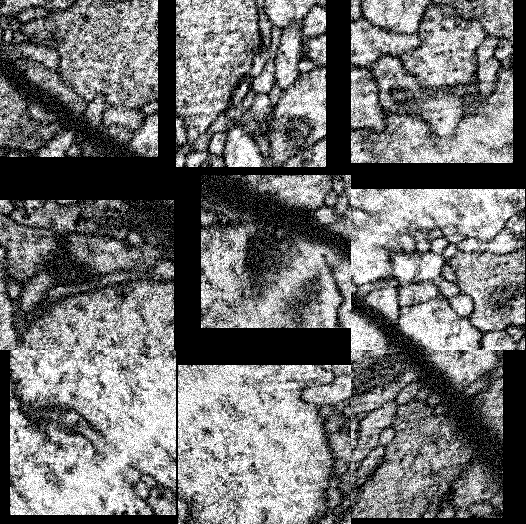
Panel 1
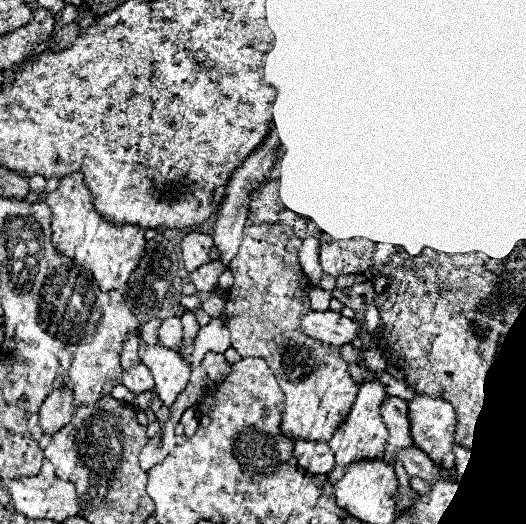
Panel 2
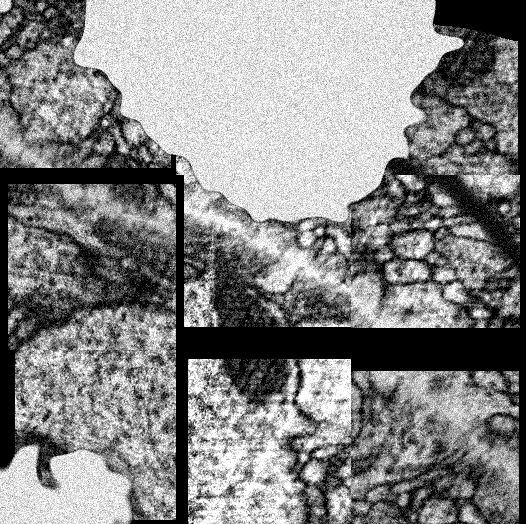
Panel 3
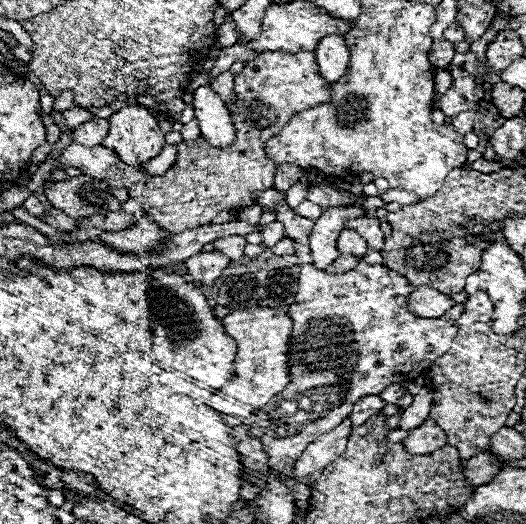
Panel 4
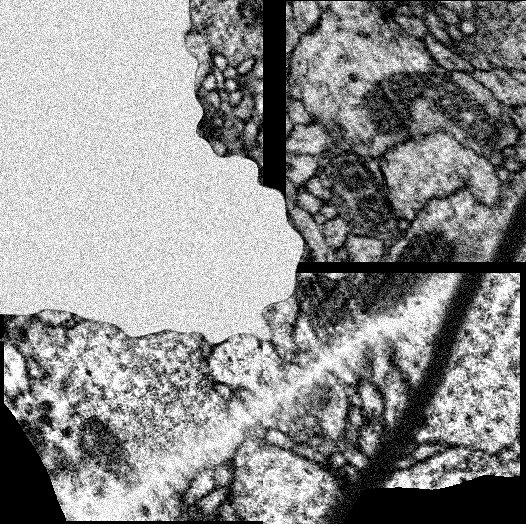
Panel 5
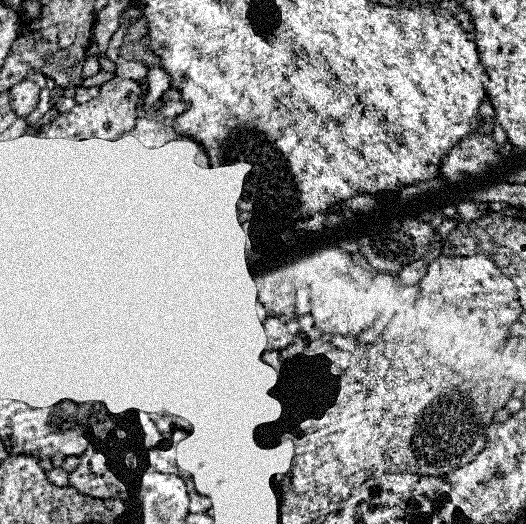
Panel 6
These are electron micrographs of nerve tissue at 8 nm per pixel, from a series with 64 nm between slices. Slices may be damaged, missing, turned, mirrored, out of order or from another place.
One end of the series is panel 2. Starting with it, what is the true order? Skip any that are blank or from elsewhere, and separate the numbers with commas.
2, 4, 5, 1, 3, 6

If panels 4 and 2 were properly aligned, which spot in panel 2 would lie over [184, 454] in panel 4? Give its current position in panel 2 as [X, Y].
[43, 131]

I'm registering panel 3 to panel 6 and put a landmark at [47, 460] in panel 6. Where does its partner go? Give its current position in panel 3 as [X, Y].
[482, 144]

